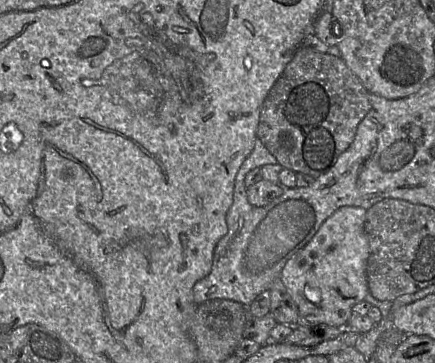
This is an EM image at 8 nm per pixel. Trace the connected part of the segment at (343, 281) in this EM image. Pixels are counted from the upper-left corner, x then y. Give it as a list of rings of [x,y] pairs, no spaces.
[[[357,206],[338,208],[322,223],[312,239],[286,262],[281,271],[281,279],[298,307],[297,326],[326,324],[347,327],[353,306],[370,293],[366,276],[369,245],[364,231],[365,218],[365,208]]]

